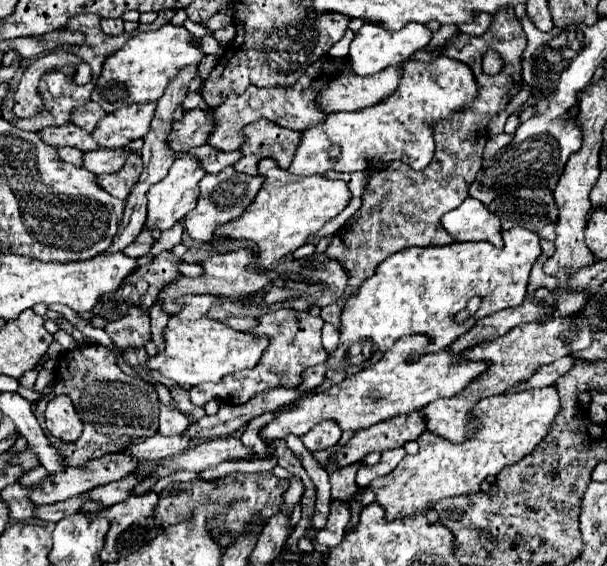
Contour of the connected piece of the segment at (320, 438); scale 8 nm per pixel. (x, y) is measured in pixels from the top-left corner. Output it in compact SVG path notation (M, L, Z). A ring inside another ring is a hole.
M323 420L317 426L313 426L305 436L301 436L303 444L311 452L335 446L339 442L339 438L341 438L341 428L335 420Z

